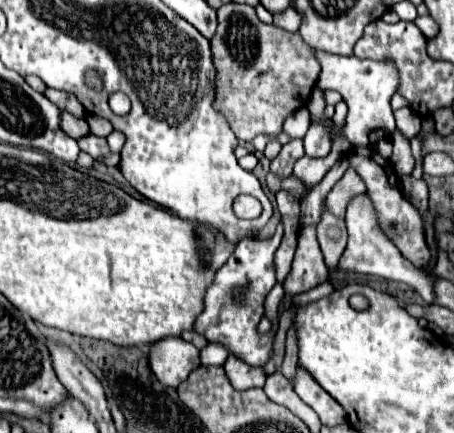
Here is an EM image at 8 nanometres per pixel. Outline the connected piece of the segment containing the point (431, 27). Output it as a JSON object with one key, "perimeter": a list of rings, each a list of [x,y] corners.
{"perimeter":[[[418,16],[414,20],[414,24],[420,28],[420,32],[426,36],[426,38],[434,38],[438,34],[438,26],[436,22],[430,18],[430,16]]]}

